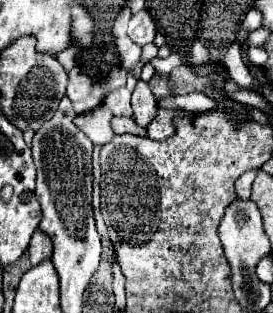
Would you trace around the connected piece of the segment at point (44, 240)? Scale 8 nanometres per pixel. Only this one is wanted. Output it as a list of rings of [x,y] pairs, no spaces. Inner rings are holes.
[[[37,229],[37,231],[33,233],[33,237],[31,237],[31,243],[29,243],[27,251],[29,251],[29,259],[31,259],[31,263],[33,263],[33,265],[39,265],[43,259],[49,259],[51,253],[53,253],[51,237]]]

